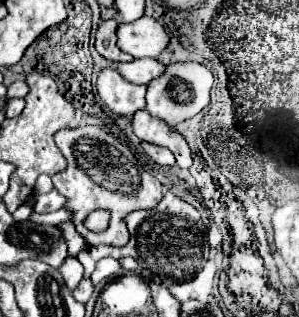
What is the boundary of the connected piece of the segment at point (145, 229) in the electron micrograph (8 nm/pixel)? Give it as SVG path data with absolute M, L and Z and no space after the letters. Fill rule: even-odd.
M167 192L155 208L137 210L137 212L133 212L133 216L145 216L145 220L133 218L127 222L131 238L123 248L87 246L75 256L85 266L87 276L93 274L95 264L105 256L113 256L113 258L133 256L139 260L141 266L145 266L145 270L149 270L153 274L165 274L175 282L191 280L201 272L201 268L209 260L209 242L207 242L207 228L201 222L201 214L197 212L197 208L193 208L189 202L177 198L175 194ZM165 256L185 256L185 258L165 258Z

